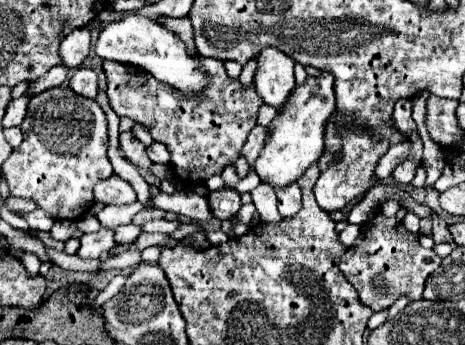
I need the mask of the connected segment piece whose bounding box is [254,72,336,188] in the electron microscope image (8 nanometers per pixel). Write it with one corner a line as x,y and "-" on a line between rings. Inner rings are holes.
322,72
320,78
308,78
306,84
296,86
292,96
288,96
288,104
284,112
280,112
272,124
268,126
268,142
264,144
254,170
260,182
270,184
274,188
286,188
294,184
304,170
314,164
324,152
324,124
336,106
334,98
334,80
328,72
-
288,138
288,140
278,140

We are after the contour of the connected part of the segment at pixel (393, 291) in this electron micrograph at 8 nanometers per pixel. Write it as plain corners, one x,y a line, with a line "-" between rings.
374,214
362,224
358,238
342,256
340,270
354,284
360,302
372,308
372,312
380,312
388,310
400,296
408,296
410,304
422,300
426,278
440,266
440,262
442,258
434,250
422,248
418,236
408,232
400,220

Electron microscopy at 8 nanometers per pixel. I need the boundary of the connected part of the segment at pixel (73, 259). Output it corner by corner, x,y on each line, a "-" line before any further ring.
48,250
48,254
64,270
88,270
88,272
94,272
98,268
96,260
82,260
80,256
68,256
66,252
56,252
56,250

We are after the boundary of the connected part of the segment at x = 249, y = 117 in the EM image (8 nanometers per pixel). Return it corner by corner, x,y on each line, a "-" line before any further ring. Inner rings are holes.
200,58
200,64
208,68
208,76
212,76
212,88
208,88
200,100
184,100
166,84
152,80
148,72
124,68
124,64
112,64
112,60
104,60
112,110
118,116
128,116
146,126
152,138
170,150
174,176
184,184
206,182
212,174
222,174
226,166
234,164
250,130
256,126
256,114
262,106
256,90
244,90
238,80
226,74
226,68
220,60

